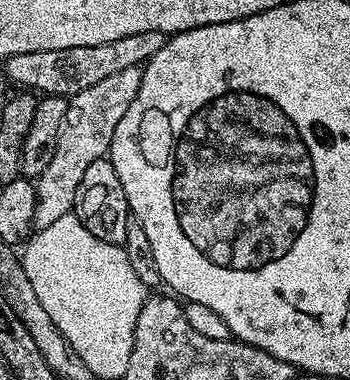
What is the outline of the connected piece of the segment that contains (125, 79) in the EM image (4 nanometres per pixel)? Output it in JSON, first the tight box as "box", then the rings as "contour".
{"box":[35,66,143,229],"contour":[[[140,66],[125,67],[125,71],[108,75],[107,78],[101,79],[101,83],[85,87],[85,91],[68,100],[65,123],[61,127],[61,139],[57,139],[57,152],[49,162],[49,167],[45,167],[45,171],[35,181],[35,229],[49,227],[49,223],[54,223],[55,220],[61,219],[61,215],[74,210],[77,187],[81,187],[81,179],[85,179],[89,163],[110,154],[113,131],[117,131],[117,123],[121,123],[121,115],[129,111],[129,103],[137,99],[142,78],[143,70]]]}

